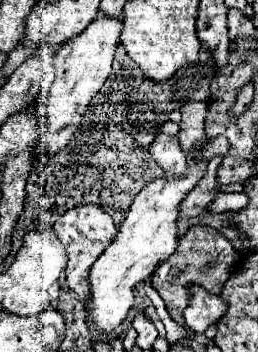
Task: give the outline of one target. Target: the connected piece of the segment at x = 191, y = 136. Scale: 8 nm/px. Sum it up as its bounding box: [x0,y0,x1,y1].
[180,102,208,154]

